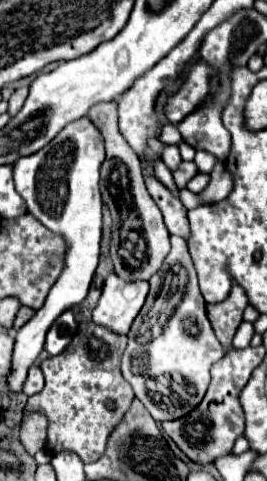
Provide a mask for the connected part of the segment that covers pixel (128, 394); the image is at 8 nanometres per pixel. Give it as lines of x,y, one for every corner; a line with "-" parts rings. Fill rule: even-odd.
80,323
70,347
60,355
42,361
40,369
46,377
46,385
40,393
28,397
24,419
30,413
40,413
48,419
46,451
50,455
56,451
76,451
84,463
94,463
104,455
110,433
134,401
134,391
120,371
124,349
124,335
114,335
114,331
106,331
94,323
-
108,399
116,401
116,411
106,409
104,403

